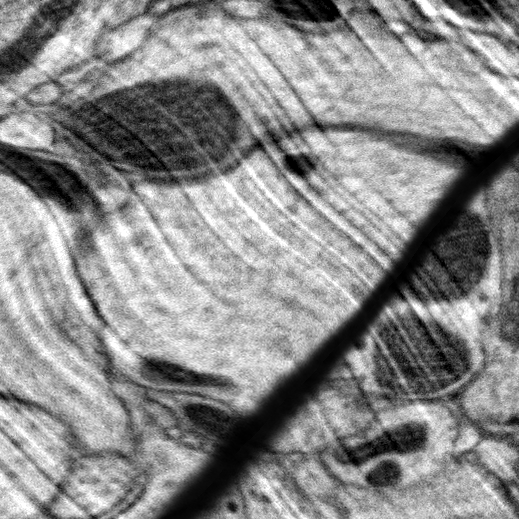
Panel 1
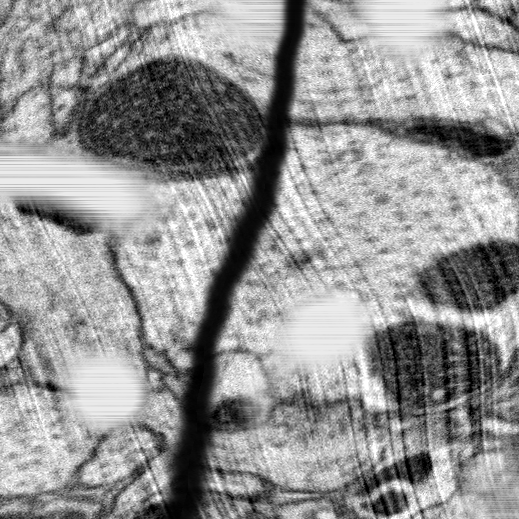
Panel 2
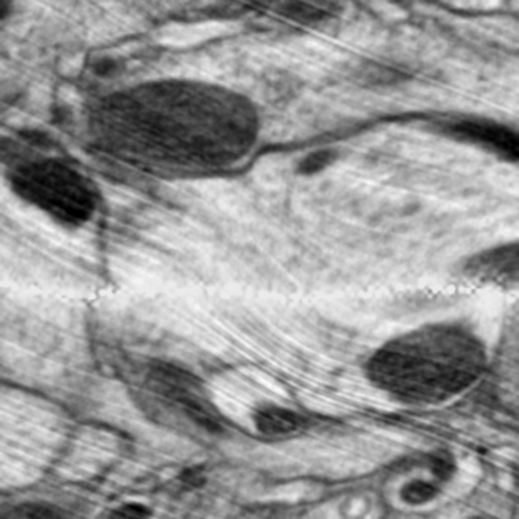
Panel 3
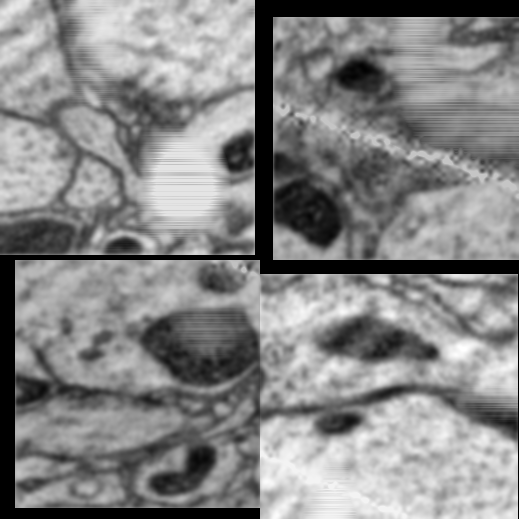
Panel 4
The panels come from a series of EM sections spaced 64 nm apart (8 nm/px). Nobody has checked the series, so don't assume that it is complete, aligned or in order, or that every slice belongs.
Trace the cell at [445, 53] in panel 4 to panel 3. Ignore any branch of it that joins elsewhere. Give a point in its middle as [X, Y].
[175, 34]

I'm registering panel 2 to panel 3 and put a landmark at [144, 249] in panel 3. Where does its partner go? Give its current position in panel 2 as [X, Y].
[154, 262]

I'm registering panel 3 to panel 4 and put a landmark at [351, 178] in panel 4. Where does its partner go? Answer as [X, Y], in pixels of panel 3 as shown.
[108, 166]

